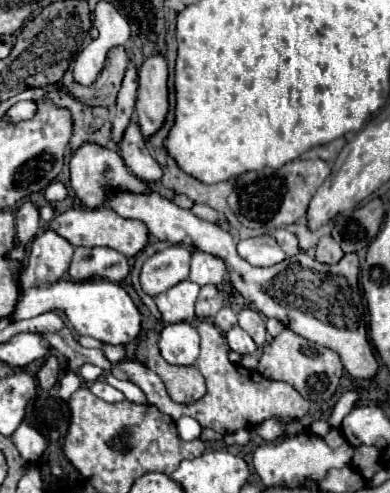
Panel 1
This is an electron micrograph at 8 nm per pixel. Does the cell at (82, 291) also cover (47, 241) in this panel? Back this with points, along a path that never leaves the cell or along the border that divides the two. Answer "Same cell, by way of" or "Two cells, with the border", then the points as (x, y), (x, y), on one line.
Two cells, with the border (21, 289), (35, 288), (36, 286), (43, 287), (46, 286), (46, 284), (55, 284), (56, 282), (59, 282), (61, 279), (64, 279)

